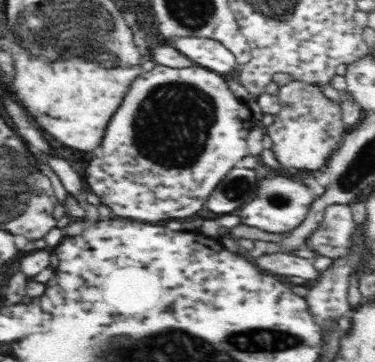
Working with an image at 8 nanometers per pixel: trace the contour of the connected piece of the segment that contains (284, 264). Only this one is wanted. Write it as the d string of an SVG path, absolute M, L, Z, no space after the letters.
M271 253L271 255L261 255L255 259L255 265L261 271L269 271L273 275L285 275L287 277L303 277L305 280L317 279L320 273L313 268L313 260L286 255L285 253Z

